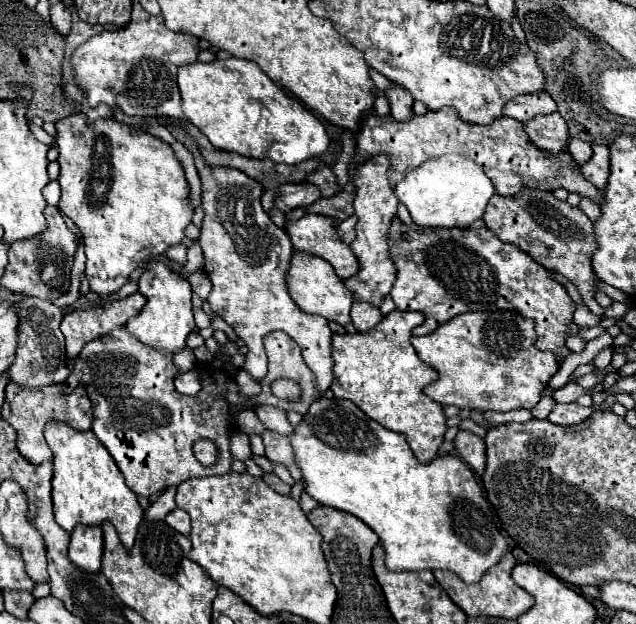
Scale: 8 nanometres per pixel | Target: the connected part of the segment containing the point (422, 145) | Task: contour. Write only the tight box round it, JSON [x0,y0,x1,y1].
[356,107,604,203]

